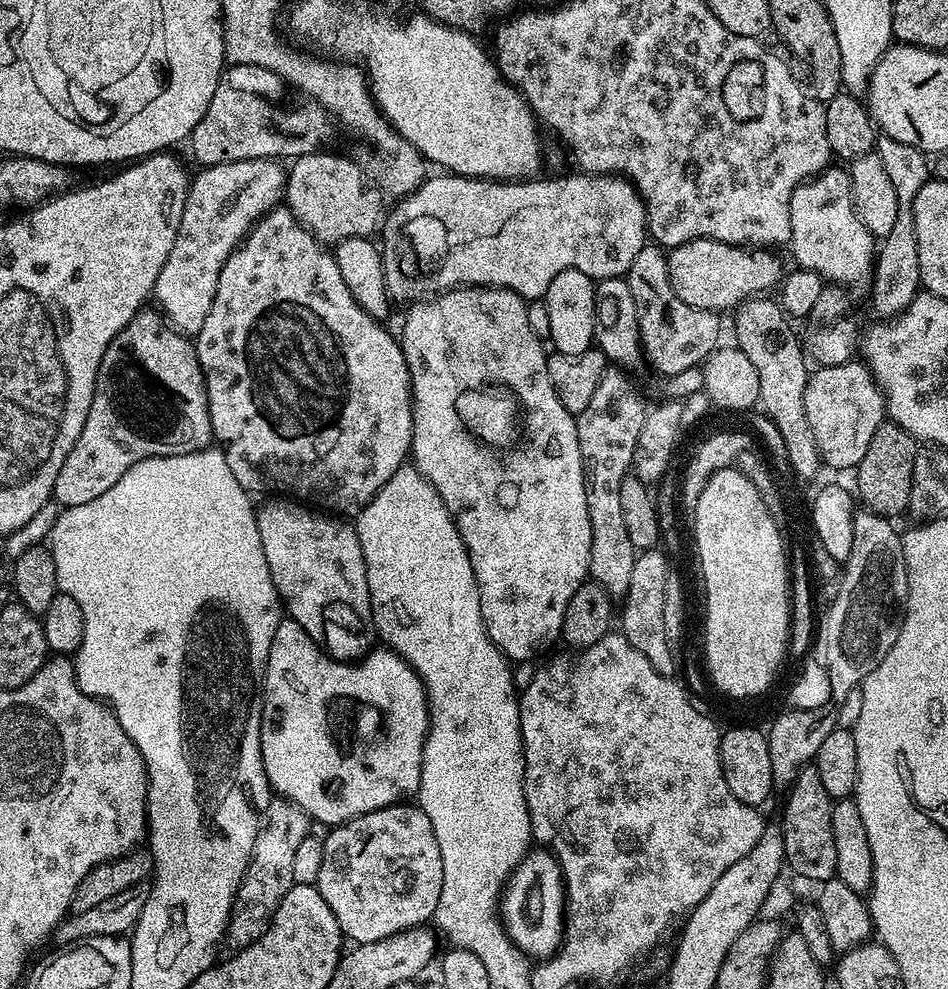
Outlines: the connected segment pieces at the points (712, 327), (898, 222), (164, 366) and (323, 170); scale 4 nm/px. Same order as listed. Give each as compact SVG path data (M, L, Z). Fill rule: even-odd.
M655 242L645 243L642 250L634 257L630 270L626 273L630 293L637 304L637 320L640 327L640 344L643 348L643 359L653 364L658 371L664 372L665 377L672 377L680 371L689 370L690 367L703 365L708 356L715 352L720 340L721 317L714 312L698 310L694 306L686 306L678 294L670 286L668 277L668 258L665 249Z
M885 135L877 139L874 151L878 158L882 158L882 167L885 168L886 175L894 186L894 194L898 194L898 209L893 229L881 237L877 247L868 294L873 310L880 315L877 317L891 318L908 308L913 298L919 295L922 286L913 206L914 198L918 198L918 190L922 190L922 186L926 186L930 178L929 157L914 146L906 146L906 142L894 142L894 138Z
M145 307L125 328L118 330L110 346L106 346L106 354L102 354L90 414L86 414L82 434L78 434L70 454L66 454L66 462L62 462L58 478L54 478L52 500L64 508L82 506L82 502L90 502L90 498L106 494L106 490L110 490L110 486L130 470L130 466L155 456L200 452L213 440L204 375L195 343L185 333L176 331L155 307Z
M317 150L315 152L311 152L310 154L306 154L305 156L295 157L291 161L292 169L289 167L286 172L286 183L284 186L284 195L283 199L286 201L286 206L289 208L292 213L298 218L298 222L304 227L306 230L310 230L313 236L316 237L317 240L320 241L321 244L325 246L335 246L339 240L345 240L346 238L350 238L351 236L366 236L371 237L373 235L372 231L377 231L378 225L382 220L382 212L380 216L380 196L382 197L382 192L379 187L371 179L368 180L364 177L364 172L359 168L358 165L355 164L352 160L347 160L344 156L335 156L332 152L326 152L330 150Z

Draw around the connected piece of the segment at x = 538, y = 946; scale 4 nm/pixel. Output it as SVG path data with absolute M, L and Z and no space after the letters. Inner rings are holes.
M532 850L523 856L520 865L512 871L508 883L500 893L498 911L508 937L524 951L525 956L547 958L555 954L564 939L566 893L560 863L551 852Z

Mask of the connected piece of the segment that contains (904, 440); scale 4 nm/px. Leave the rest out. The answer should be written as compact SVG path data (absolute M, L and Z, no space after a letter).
M885 419L883 424L874 430L874 438L870 438L870 446L866 446L866 454L862 462L854 469L856 475L855 495L865 509L879 516L896 518L896 515L907 509L910 502L910 482L914 478L914 458L918 451L917 440L905 428L894 421Z

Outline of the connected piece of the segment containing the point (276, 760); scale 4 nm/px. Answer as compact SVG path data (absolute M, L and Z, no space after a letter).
M291 618L281 619L278 630L274 630L274 642L270 642L270 654L264 671L264 690L262 693L262 726L260 727L260 745L262 746L262 766L266 770L268 787L277 797L289 800L291 804L304 811L313 821L327 826L344 824L367 812L379 808L388 808L415 797L420 791L422 778L422 750L428 737L428 695L420 675L406 663L400 655L387 646L376 646L368 655L360 657L358 662L333 660L320 645L298 626Z

